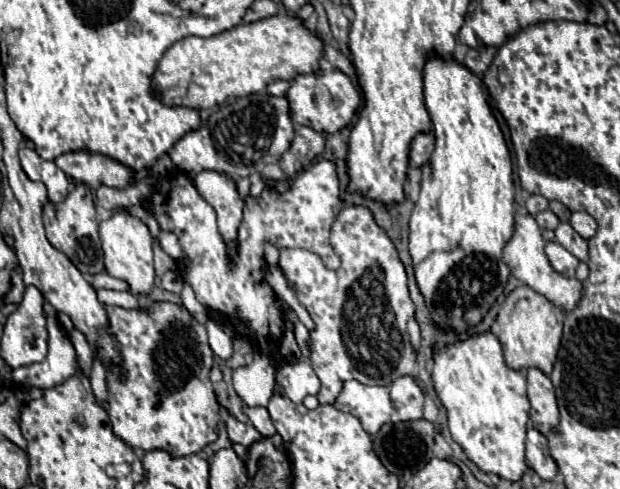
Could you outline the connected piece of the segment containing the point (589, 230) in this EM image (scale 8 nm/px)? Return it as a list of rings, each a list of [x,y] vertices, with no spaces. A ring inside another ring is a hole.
[[[585,211],[573,213],[571,219],[569,219],[569,223],[571,223],[571,227],[573,227],[583,239],[591,239],[591,237],[597,233],[597,221],[595,221],[589,213],[585,213]]]

